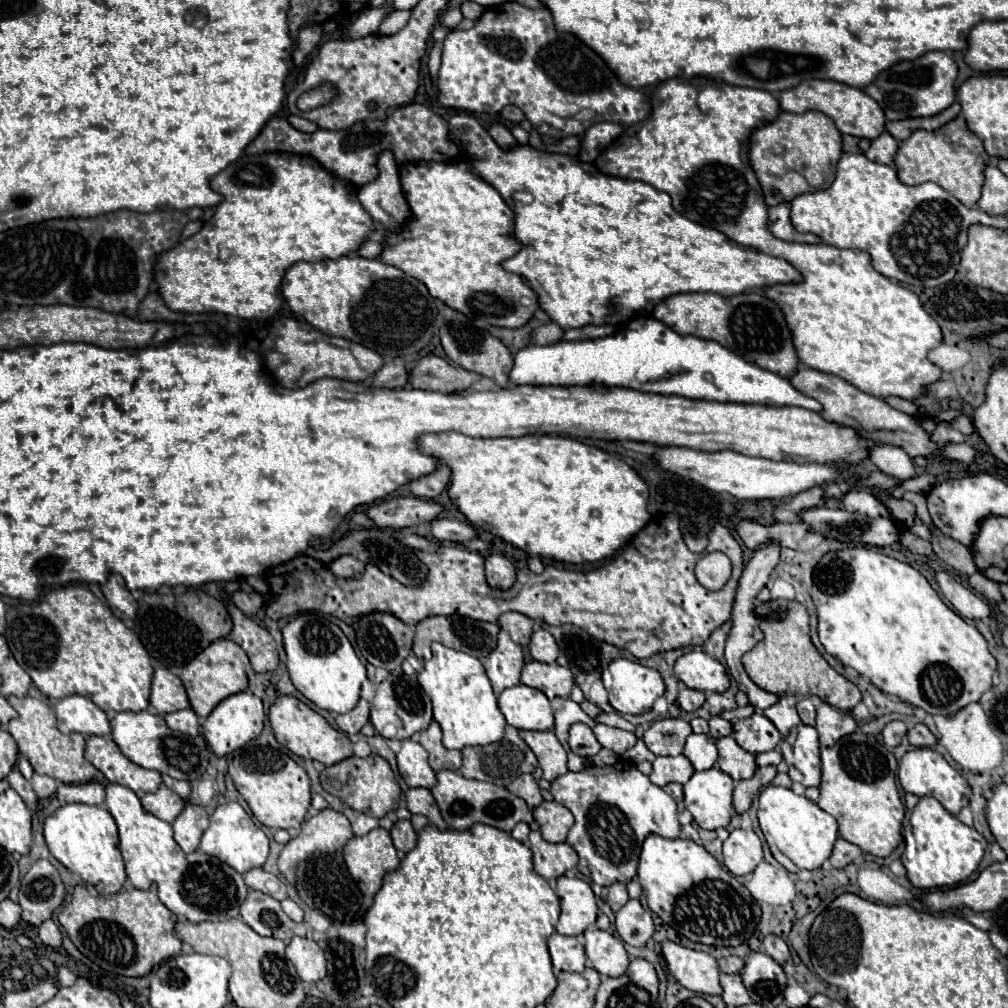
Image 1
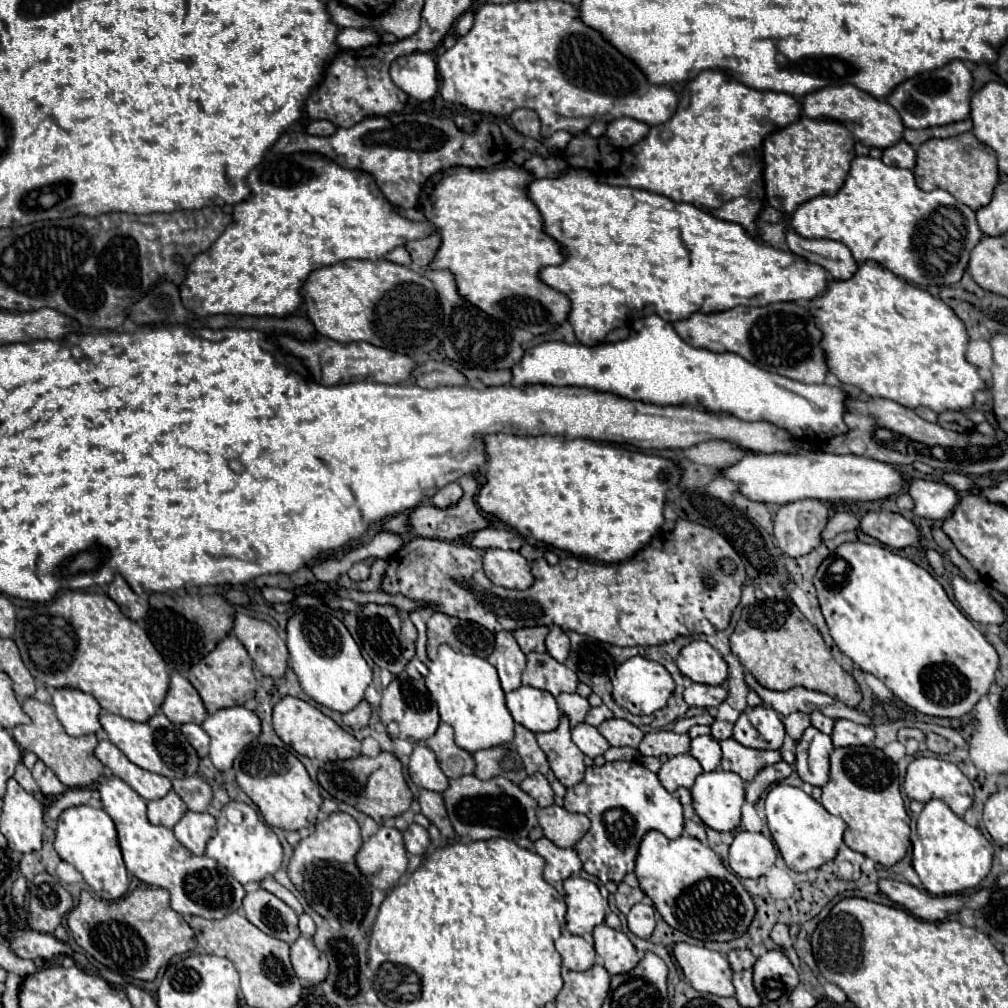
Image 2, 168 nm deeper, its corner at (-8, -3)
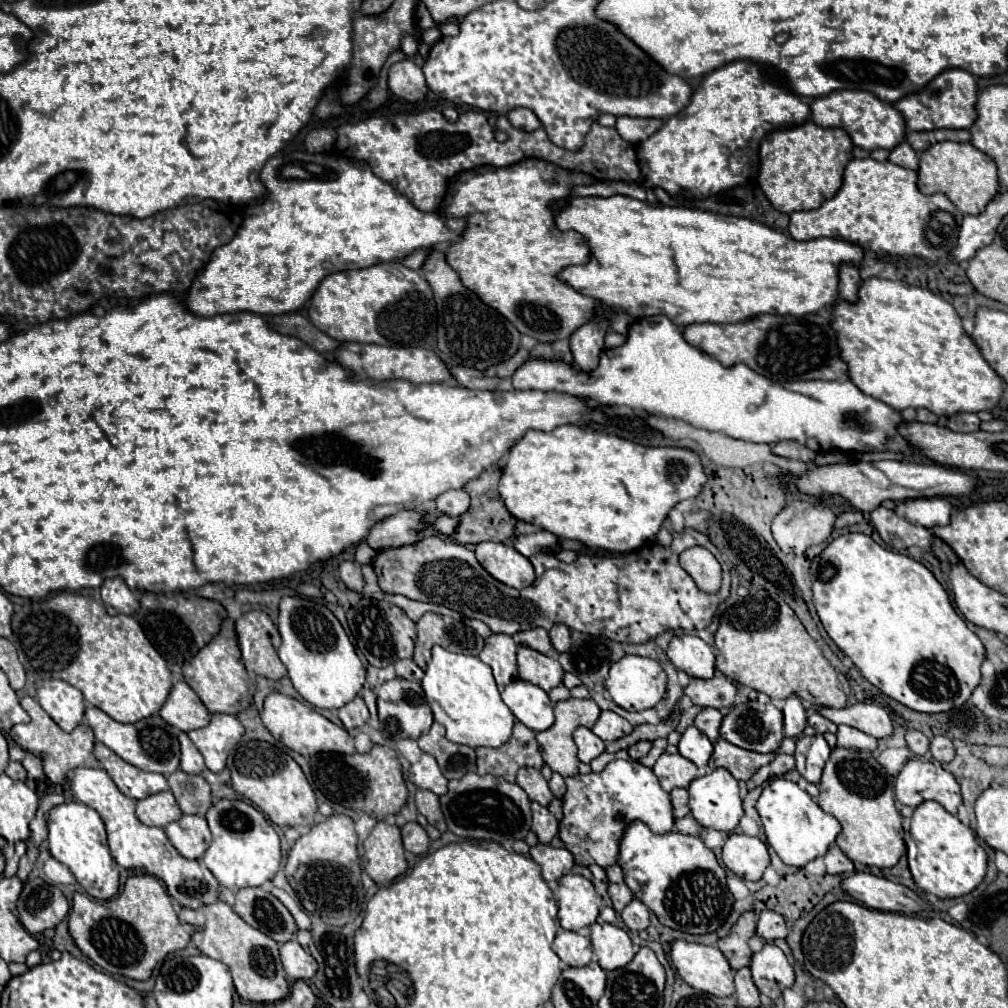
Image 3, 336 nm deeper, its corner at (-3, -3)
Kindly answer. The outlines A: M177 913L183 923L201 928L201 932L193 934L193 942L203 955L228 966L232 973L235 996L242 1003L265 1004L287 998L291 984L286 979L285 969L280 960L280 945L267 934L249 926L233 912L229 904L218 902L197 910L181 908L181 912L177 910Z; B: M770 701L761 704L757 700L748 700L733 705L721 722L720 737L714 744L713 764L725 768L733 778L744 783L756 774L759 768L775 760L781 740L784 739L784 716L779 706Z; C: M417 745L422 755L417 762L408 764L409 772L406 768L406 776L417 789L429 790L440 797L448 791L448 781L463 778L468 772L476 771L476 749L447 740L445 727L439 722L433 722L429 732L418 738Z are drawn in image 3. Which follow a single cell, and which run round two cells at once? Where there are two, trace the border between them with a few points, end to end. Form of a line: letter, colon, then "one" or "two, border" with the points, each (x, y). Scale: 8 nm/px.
A: one
B: two, border (719, 737), (744, 749), (760, 752), (777, 751)
C: two, border (422, 753), (429, 753), (436, 760), (440, 771), (448, 780)

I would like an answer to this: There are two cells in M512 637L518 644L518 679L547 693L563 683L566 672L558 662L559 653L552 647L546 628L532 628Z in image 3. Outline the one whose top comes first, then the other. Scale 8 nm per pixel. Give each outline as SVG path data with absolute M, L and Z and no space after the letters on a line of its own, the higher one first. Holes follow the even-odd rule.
M532 628L532 630L517 632L512 637L518 645L525 645L541 654L550 656L550 658L558 659L559 657L559 653L551 645L551 639L549 639L549 633L546 628Z
M518 645L518 679L549 691L563 683L564 668L558 659L550 658L525 645Z

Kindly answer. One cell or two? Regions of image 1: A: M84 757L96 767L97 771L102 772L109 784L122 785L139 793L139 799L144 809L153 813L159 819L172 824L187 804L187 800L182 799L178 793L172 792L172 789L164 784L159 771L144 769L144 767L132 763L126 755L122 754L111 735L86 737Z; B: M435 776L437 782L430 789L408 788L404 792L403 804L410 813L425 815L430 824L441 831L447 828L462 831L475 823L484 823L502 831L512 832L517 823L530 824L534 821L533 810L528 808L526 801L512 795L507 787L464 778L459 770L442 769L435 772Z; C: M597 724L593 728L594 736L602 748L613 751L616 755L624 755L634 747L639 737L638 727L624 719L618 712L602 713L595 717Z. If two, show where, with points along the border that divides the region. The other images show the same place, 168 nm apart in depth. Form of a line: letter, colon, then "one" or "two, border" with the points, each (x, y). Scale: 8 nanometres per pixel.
A: two, border (162, 781), (153, 792), (141, 791), (139, 793)
B: two, border (430, 789), (429, 791), (447, 827)
C: two, border (597, 722), (602, 721), (610, 726), (635, 732)

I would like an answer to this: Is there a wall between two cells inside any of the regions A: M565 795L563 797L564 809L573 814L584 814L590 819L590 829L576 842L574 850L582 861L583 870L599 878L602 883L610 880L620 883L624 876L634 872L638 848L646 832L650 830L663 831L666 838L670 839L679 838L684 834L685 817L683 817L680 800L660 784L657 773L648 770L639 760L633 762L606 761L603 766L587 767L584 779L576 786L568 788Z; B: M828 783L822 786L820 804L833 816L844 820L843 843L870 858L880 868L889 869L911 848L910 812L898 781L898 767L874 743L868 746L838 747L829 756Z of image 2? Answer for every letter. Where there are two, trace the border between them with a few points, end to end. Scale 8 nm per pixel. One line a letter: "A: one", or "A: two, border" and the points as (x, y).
A: one
B: one

